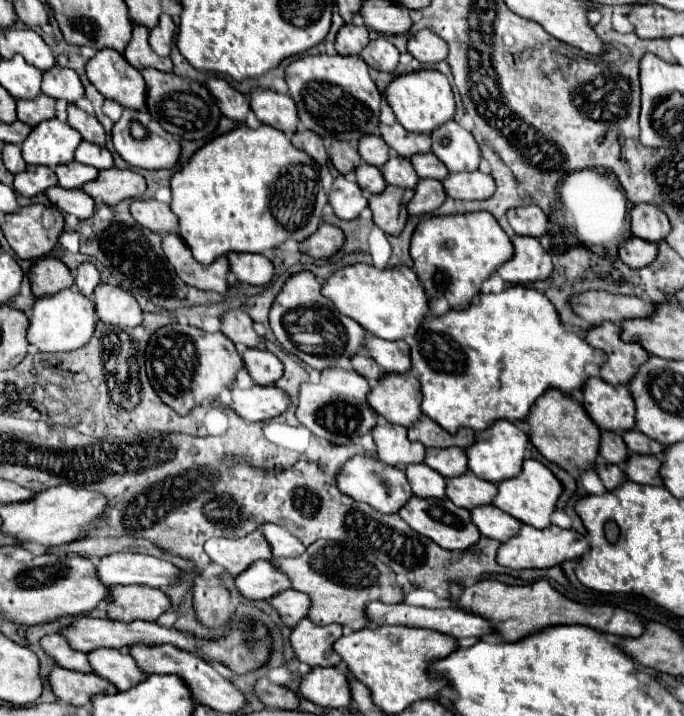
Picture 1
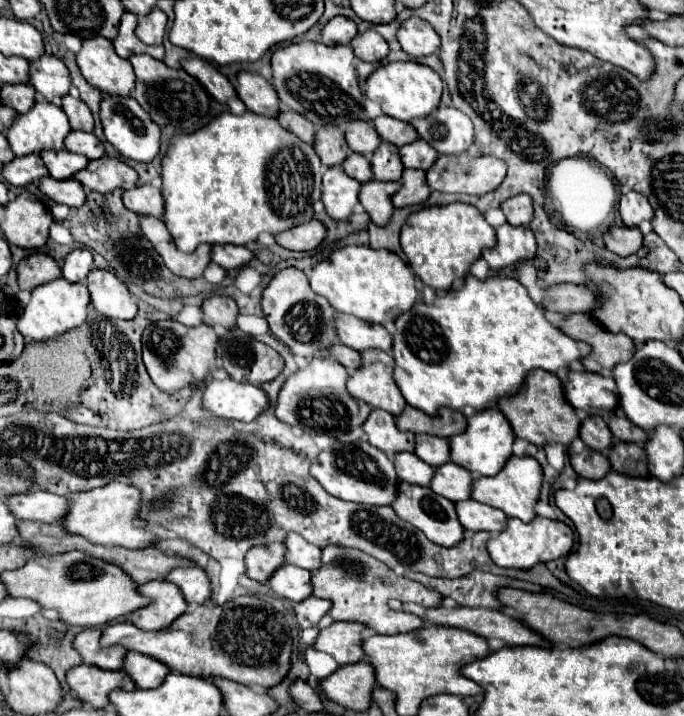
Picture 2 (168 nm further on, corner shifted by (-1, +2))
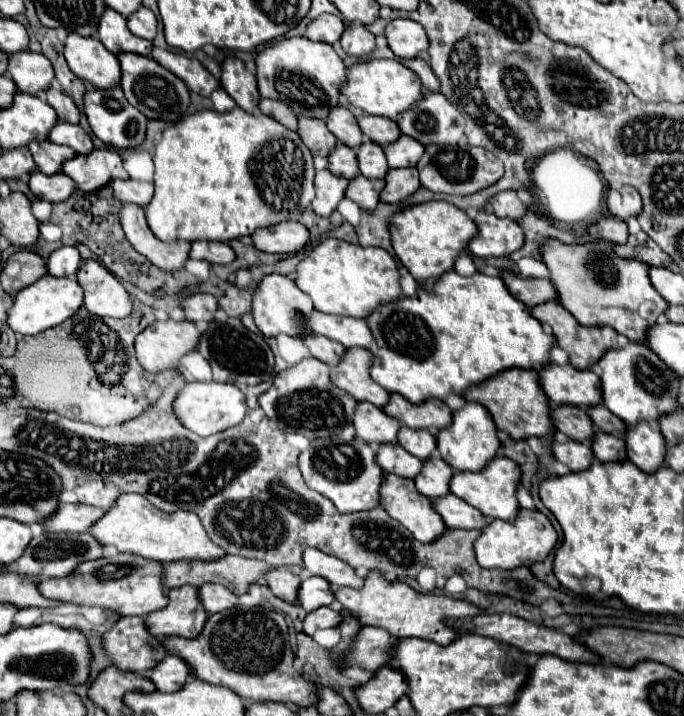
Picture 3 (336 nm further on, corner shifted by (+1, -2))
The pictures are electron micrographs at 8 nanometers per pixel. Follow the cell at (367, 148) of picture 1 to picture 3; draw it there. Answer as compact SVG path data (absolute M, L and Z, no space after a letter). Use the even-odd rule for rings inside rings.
M340 104L334 106L334 110L330 110L330 114L326 118L326 124L328 124L328 130L340 142L344 142L350 148L358 148L362 144L362 140L364 140L354 114L348 108L340 106Z

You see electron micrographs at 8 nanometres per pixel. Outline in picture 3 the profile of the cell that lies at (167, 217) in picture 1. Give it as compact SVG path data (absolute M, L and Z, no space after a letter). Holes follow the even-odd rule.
M116 178L110 182L110 186L114 190L114 196L120 202L132 202L138 206L146 206L154 194L152 182L142 182L142 180L132 180L132 178L128 178L128 180Z

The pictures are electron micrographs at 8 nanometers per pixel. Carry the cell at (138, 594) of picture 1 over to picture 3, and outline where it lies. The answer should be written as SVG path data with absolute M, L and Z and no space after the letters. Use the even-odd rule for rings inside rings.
M182 586L170 590L170 604L146 618L152 636L180 636L196 638L206 624L206 610L198 602L196 586Z

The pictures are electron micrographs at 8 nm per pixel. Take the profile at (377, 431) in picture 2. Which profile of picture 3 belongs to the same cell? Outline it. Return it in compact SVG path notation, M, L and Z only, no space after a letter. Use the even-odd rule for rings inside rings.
M358 402L352 418L356 426L358 438L366 440L374 448L384 442L396 442L396 434L400 428L400 422L384 414L380 408L370 406L368 402Z

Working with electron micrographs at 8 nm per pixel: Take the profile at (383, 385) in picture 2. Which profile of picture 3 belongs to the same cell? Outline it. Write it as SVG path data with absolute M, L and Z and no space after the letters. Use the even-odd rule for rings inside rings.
M350 348L342 356L342 362L338 366L332 366L332 382L352 394L360 402L370 402L378 408L386 406L390 394L382 390L372 378L370 378L370 362L372 352L366 348Z

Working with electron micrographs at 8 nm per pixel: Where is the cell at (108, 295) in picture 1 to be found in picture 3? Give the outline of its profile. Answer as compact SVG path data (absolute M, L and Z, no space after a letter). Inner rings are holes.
M98 260L82 262L76 278L84 290L84 306L92 314L126 318L132 312L132 300L128 292Z

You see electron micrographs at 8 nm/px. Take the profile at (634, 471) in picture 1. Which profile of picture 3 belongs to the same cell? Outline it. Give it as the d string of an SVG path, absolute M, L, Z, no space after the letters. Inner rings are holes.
M598 430L594 434L594 442L590 444L590 448L600 462L622 462L622 460L626 460L626 446L624 446L624 440L620 436L602 434Z

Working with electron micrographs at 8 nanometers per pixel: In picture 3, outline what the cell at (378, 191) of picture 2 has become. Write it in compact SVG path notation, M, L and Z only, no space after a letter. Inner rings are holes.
M356 176L350 180L346 188L346 196L354 200L362 210L374 210L380 202L380 192L384 188L384 180L370 180Z

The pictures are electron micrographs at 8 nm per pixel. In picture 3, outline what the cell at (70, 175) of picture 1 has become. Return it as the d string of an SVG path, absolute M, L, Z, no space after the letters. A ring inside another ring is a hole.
M30 142L30 152L34 156L34 162L38 166L40 172L44 174L56 174L62 168L64 160L74 158L74 150L70 150L68 146L58 146L54 142Z

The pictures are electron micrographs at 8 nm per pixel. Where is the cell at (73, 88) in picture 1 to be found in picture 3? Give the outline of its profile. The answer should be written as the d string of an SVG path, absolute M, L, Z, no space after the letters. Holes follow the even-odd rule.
M18 52L10 54L10 70L16 88L26 94L38 94L40 90L46 90L54 78L54 70L50 66L50 60L40 52Z

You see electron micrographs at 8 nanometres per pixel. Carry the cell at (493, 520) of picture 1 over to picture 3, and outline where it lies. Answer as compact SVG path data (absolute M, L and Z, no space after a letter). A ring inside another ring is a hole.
M446 494L446 496L432 500L432 508L442 516L442 520L448 528L482 530L486 526L484 520L482 520L484 518L482 512L478 512L476 508L472 508L470 504L466 504L464 500L460 500L454 494Z

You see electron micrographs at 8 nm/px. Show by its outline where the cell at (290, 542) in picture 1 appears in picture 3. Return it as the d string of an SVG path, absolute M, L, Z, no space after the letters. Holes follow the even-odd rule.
M308 548L304 552L304 564L306 564L308 574L326 578L334 588L342 588L342 586L362 588L362 584L364 584L364 578L358 576L352 566L348 566L346 562L342 562L336 556L322 554L316 548Z

